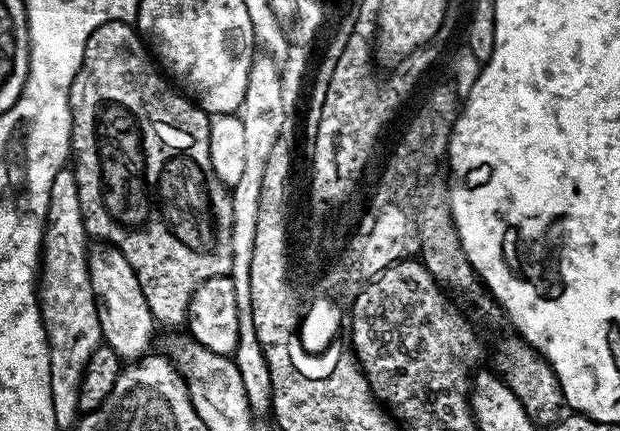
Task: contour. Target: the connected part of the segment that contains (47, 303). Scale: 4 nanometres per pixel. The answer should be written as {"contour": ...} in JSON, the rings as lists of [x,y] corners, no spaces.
{"contour":[[[62,174],[47,190],[41,230],[34,252],[31,283],[47,334],[47,350],[51,354],[51,390],[58,409],[65,410],[77,400],[78,376],[91,346],[102,335],[99,314],[95,314],[95,298],[88,286],[81,257],[80,238],[83,221],[76,202],[75,186]]]}

